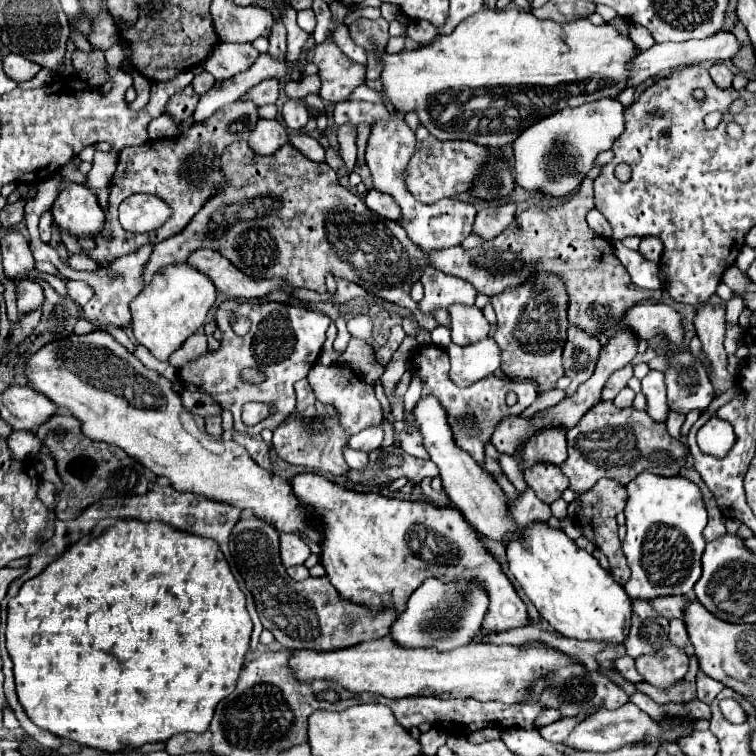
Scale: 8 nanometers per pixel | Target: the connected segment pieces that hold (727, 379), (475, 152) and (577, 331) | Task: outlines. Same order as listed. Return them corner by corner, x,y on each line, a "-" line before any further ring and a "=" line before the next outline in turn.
703,304
695,314
695,332
703,344
703,352
711,360
711,382
717,396
735,386
735,376
727,372
727,352
723,348
725,338
725,306
=
423,124
417,126
415,140
415,152
405,168
405,186
419,202
431,204
441,198
469,192
471,180
477,176
487,158
485,146
467,140
437,140
=
569,326
569,336
563,350
563,368
569,368
571,376
567,396
575,394
579,384
587,382
593,376
595,364
599,360
599,350
601,344
597,336
583,332
579,326

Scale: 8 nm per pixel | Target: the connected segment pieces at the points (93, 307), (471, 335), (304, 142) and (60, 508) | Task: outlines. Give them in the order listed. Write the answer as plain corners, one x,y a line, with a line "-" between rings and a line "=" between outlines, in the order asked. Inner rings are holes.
153,244
143,246
141,250
127,254
123,258
117,258
117,262
111,262
111,270
97,270
97,272
77,272
77,280
85,280
95,290
95,296
91,302
83,306
85,320
93,324
95,330
107,330
109,326
125,330
131,326
131,312
129,302
143,290
143,270
149,262
149,256
153,252
-
111,274
119,274
119,278
111,278
=
453,304
449,306
449,316
451,316
451,338
455,344
465,346
469,342
477,342
481,338
489,336
489,322
485,320
483,312
473,304
=
291,134
289,144
293,144
299,152
303,152
307,158
323,162
325,160
325,150
323,146
309,134
=
57,414
49,422
39,426
35,434
45,446
51,448
51,454
57,460
57,472
65,482
65,488
59,494
55,506
55,516
59,520
75,520
85,508
103,498
129,498
149,492
151,478
145,476
143,464
113,444
89,440
81,432
81,422
75,416

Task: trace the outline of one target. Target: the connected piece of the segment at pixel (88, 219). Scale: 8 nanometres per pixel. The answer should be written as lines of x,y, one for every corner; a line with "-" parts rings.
65,182
57,200
53,202
55,224
79,238
97,238
101,226
105,226
105,212
101,210
97,196
83,184

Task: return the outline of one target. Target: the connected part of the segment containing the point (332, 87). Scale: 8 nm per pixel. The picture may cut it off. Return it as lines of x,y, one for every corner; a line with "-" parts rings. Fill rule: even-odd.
333,42
315,44
307,60
319,66
321,98
329,104
349,100
349,94
365,82
367,68
349,60

